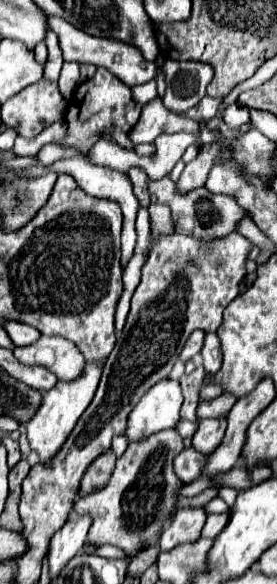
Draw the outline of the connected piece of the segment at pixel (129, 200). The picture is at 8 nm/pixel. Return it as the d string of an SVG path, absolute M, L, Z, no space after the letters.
M69 157L69 159L59 159L59 161L55 161L55 163L49 165L49 167L33 165L33 167L21 171L18 177L26 175L29 179L37 178L45 175L45 173L51 173L51 171L57 173L57 175L69 173L69 175L77 181L77 185L79 185L81 189L85 189L89 195L101 197L101 199L113 199L113 201L117 201L117 203L121 205L121 209L123 209L123 233L121 233L123 255L121 255L121 265L125 267L127 261L129 261L131 255L133 255L133 247L135 247L135 239L137 239L137 235L135 235L135 219L137 219L137 209L139 209L139 201L137 201L137 197L133 195L131 181L129 177L127 177L127 173L114 171L113 169L107 169L107 167L101 167L99 165L93 165L91 161L87 161L87 159L83 159L83 157Z

